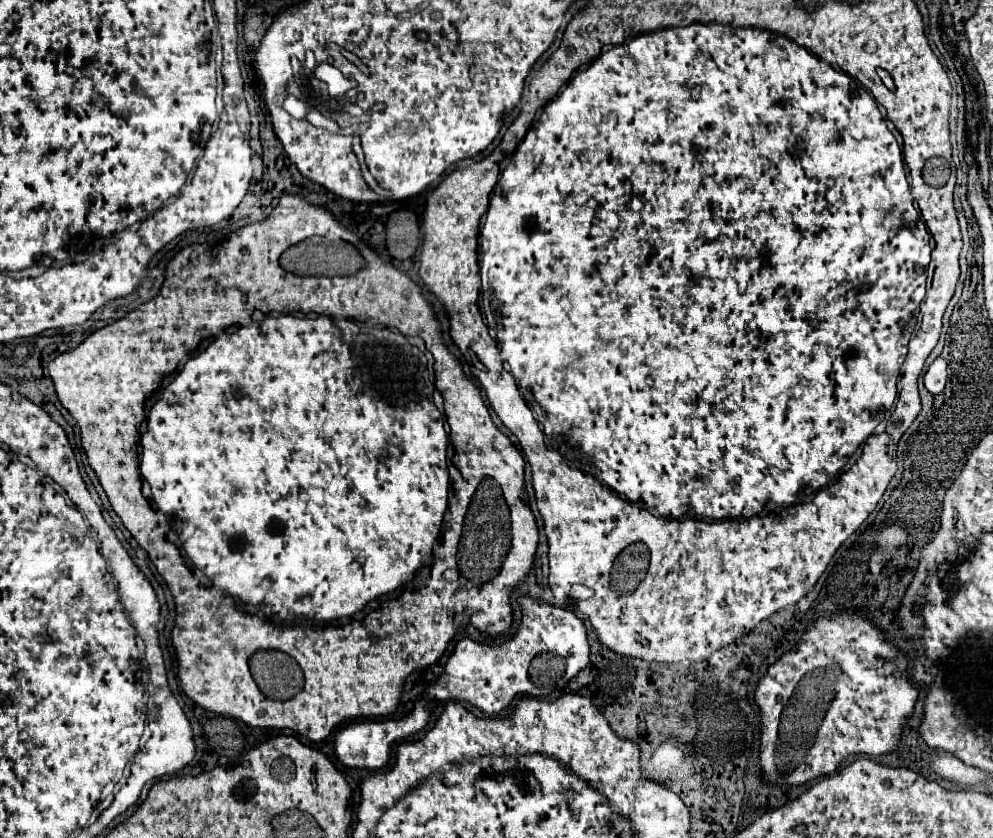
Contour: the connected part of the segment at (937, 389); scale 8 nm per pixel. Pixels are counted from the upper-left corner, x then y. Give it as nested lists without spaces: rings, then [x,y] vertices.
[[[938,357],[938,359],[934,359],[934,363],[924,373],[924,385],[932,395],[938,395],[938,393],[942,393],[942,389],[946,385],[946,379],[948,379],[946,361],[942,357]]]

